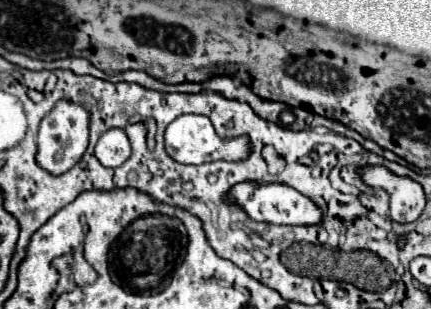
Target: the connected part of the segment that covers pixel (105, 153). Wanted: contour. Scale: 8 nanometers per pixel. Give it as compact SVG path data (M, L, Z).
M109 129L101 135L95 155L105 167L119 167L123 165L131 155L131 143L127 139L127 133L123 129Z

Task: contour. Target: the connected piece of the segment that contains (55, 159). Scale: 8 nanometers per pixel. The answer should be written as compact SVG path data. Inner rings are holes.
M69 99L57 101L49 115L41 121L39 139L37 139L37 163L49 173L58 176L77 164L89 145L89 111L81 103Z

